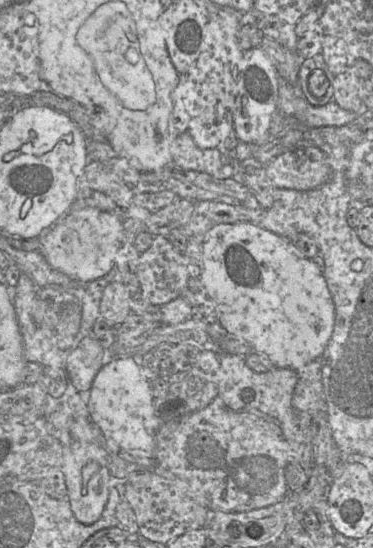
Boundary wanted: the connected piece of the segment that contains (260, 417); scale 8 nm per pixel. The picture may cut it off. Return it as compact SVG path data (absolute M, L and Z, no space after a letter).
M219 322L207 324L207 332L210 339L209 345L204 345L205 349L214 351L218 355L220 361L218 394L205 408L178 417L159 427L155 438L155 460L161 468L165 468L175 476L185 480L194 493L195 499L207 510L222 512L245 512L278 503L290 492L285 479L286 465L290 461L302 462L303 434L297 427L297 412L292 406L292 397L295 385L298 381L298 373L293 369L281 368L272 368L264 373L254 372L246 365L244 357L220 352L220 350L218 350L218 343L228 334Z

